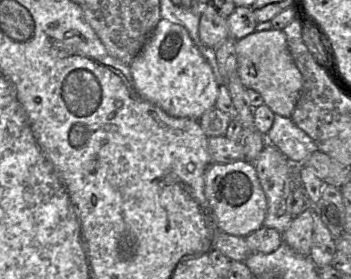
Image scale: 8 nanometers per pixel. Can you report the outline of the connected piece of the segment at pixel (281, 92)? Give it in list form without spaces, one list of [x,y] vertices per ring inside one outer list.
[[[283,30],[253,32],[236,41],[237,75],[244,87],[259,92],[264,103],[281,116],[291,117],[302,89],[302,75],[288,48]]]

